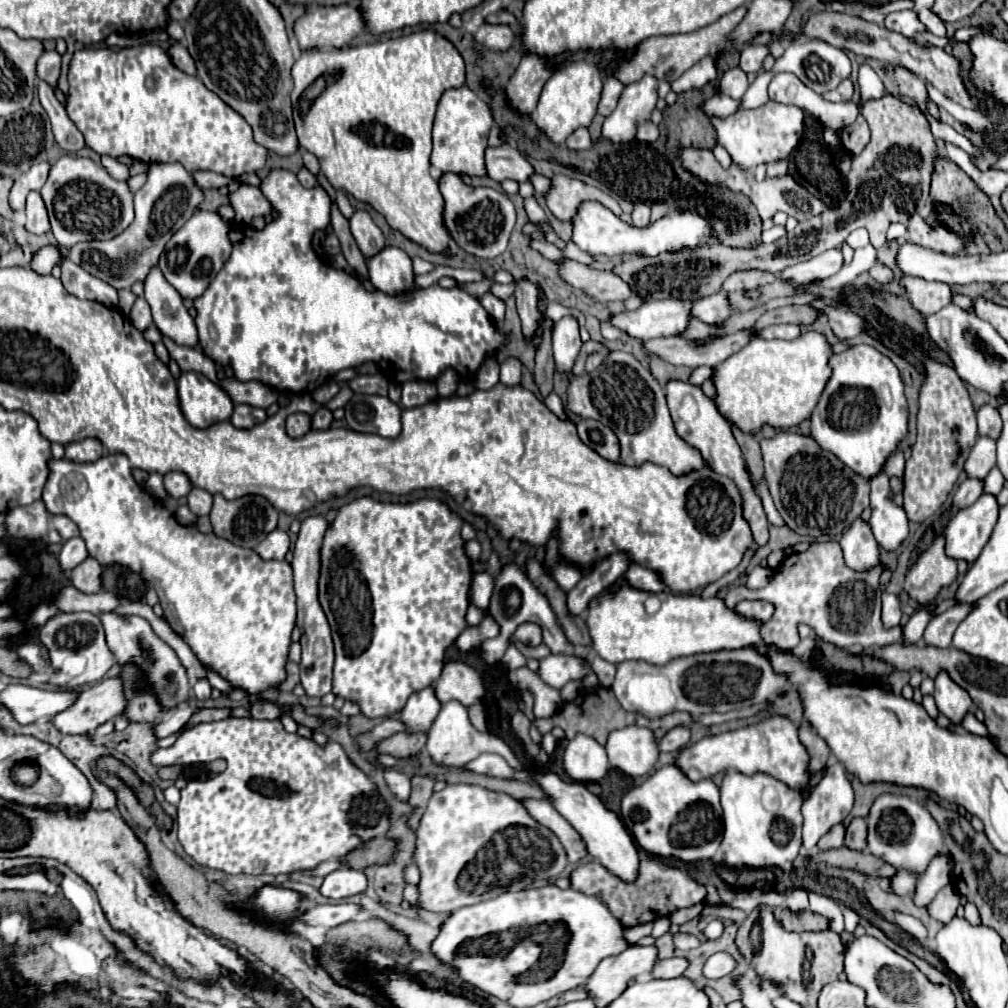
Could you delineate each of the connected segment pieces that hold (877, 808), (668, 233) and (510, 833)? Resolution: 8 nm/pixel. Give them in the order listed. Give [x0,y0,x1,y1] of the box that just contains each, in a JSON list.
[[867,795,945,875],[571,201,713,255],[415,785,567,913]]

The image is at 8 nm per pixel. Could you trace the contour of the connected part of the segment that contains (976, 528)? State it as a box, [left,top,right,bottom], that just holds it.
[945,495,999,563]

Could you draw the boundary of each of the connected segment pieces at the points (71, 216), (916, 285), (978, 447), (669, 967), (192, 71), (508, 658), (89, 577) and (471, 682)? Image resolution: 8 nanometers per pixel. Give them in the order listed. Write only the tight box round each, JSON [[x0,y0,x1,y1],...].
[[41,155,133,249],[901,277,944,315],[965,437,997,479],[653,957,687,979],[169,43,197,75],[501,645,525,669],[71,557,101,593],[435,661,487,707]]

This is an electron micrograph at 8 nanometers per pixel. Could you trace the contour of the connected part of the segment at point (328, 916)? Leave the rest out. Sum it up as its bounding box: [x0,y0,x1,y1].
[301,903,359,929]

